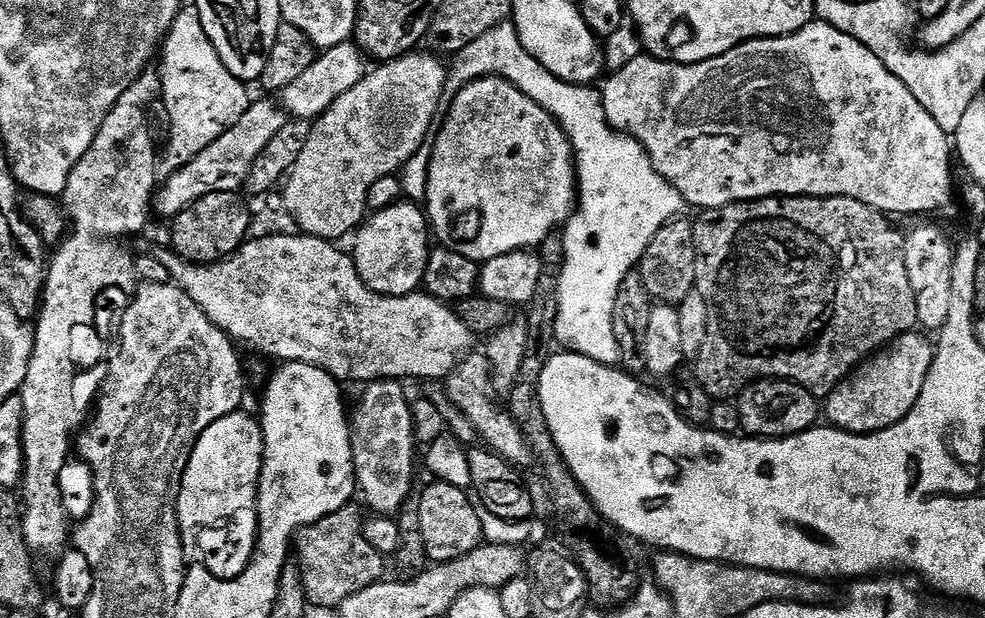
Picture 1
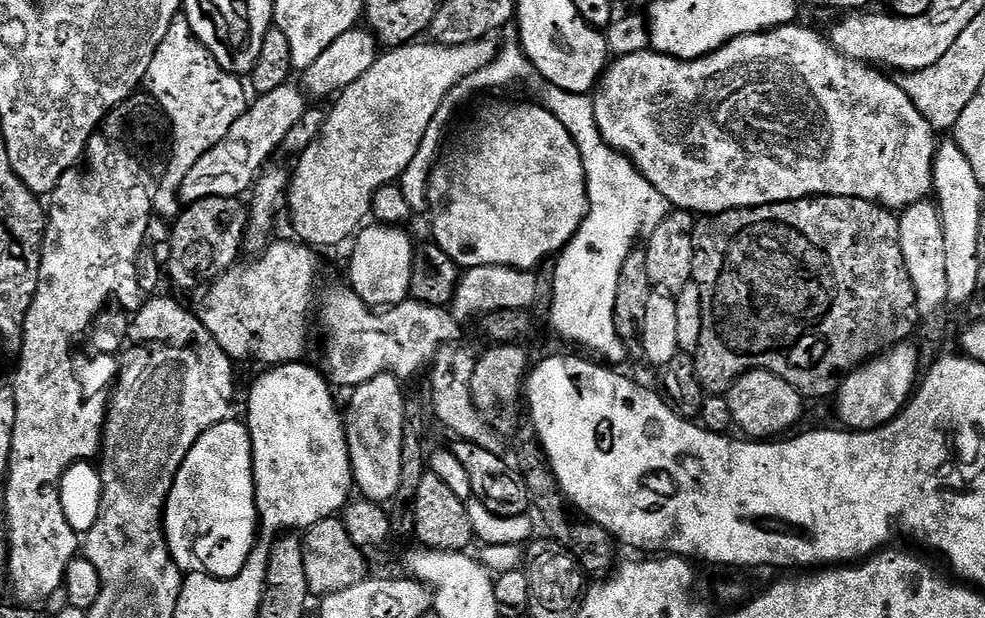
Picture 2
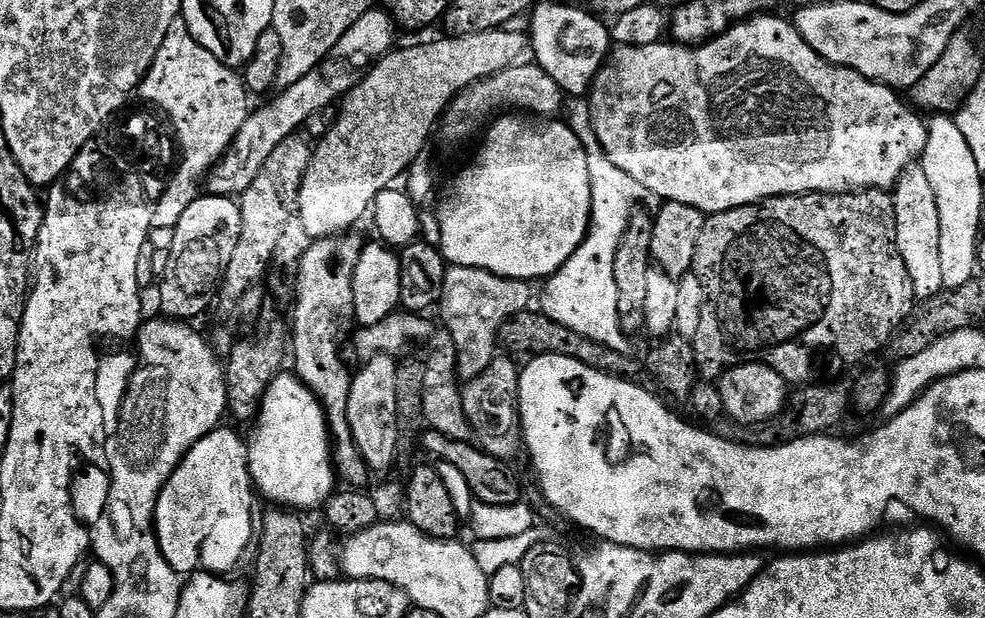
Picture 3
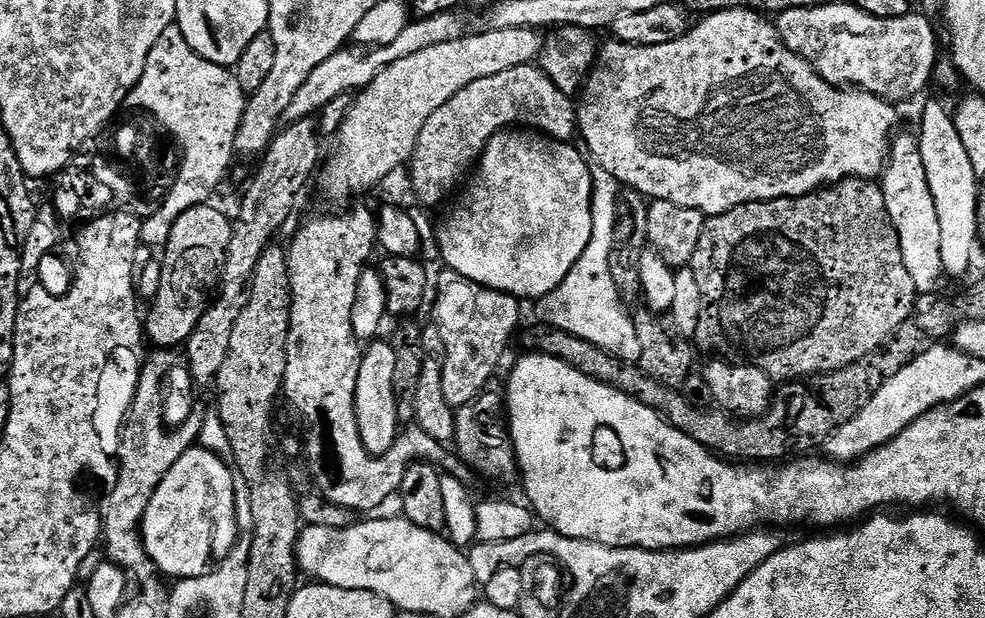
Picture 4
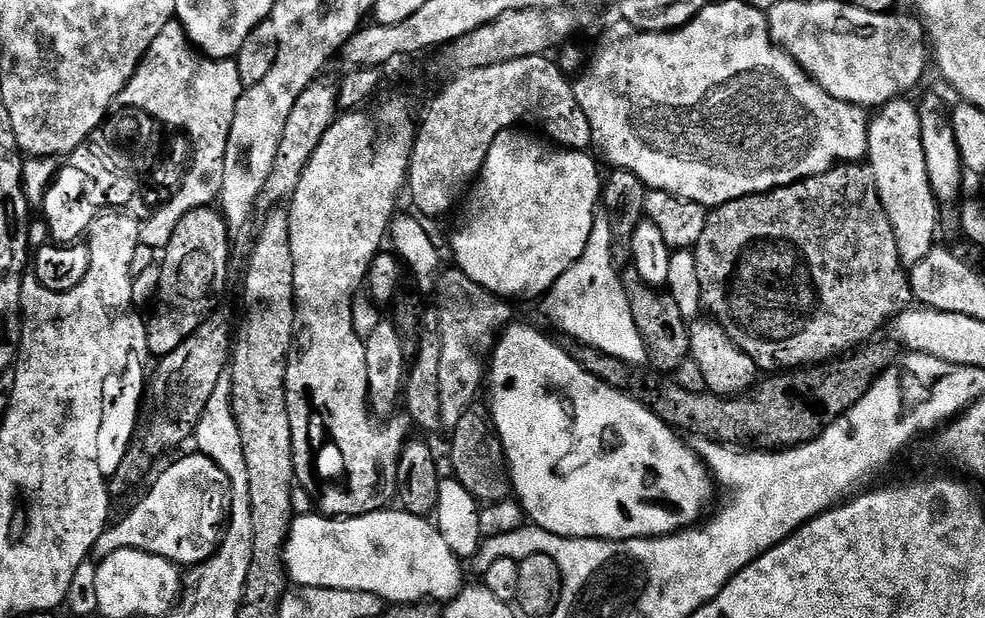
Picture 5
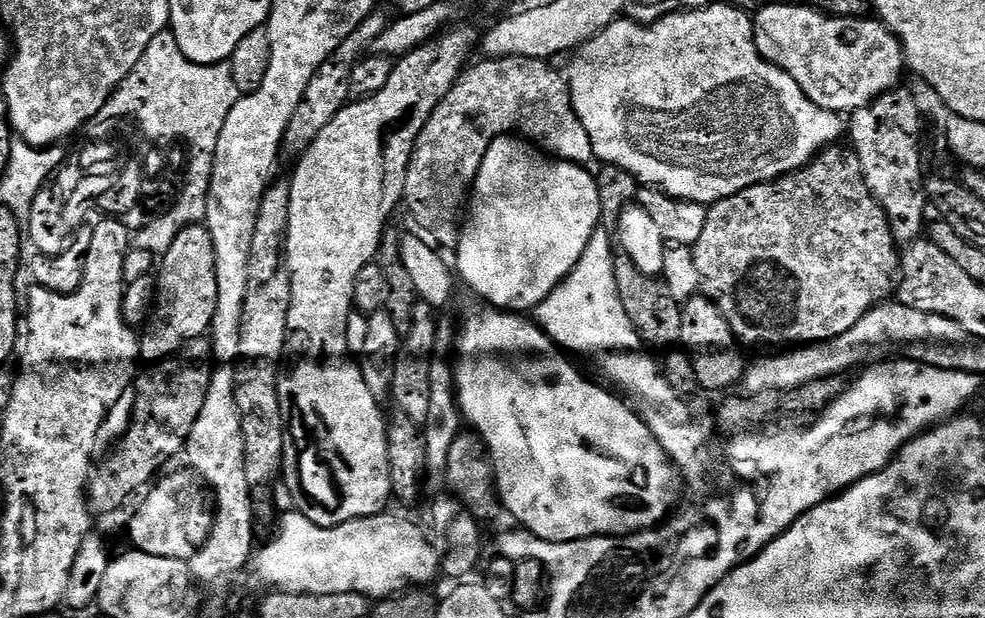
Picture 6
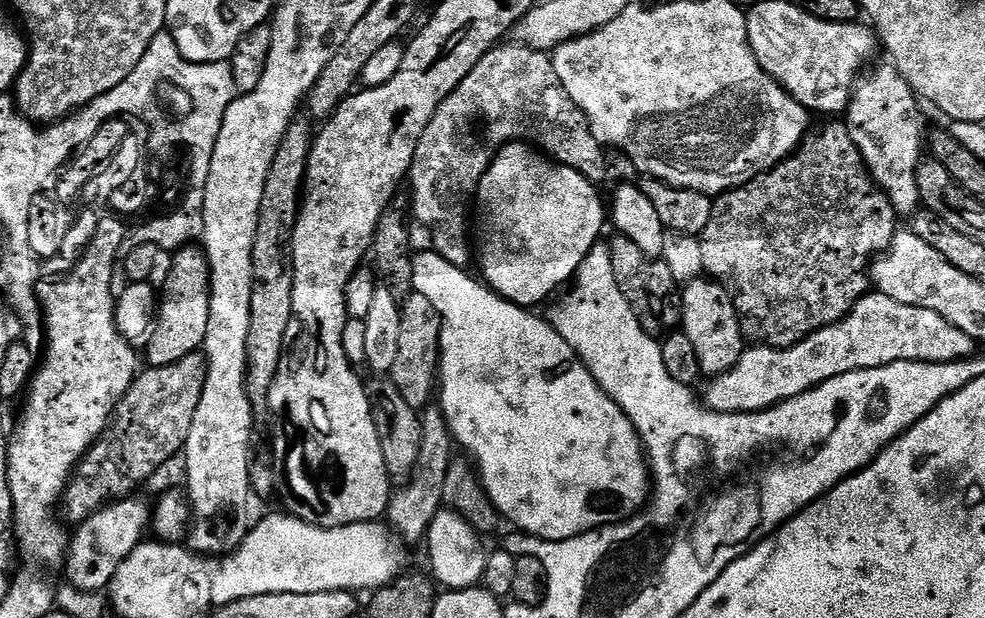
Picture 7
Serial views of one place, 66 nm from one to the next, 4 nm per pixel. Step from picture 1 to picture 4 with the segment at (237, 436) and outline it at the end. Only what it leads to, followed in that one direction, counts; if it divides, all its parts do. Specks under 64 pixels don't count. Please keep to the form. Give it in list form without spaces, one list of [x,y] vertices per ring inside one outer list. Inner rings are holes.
[[[187,448],[182,458],[178,458],[178,462],[170,466],[158,490],[154,490],[154,498],[150,498],[150,506],[146,506],[146,514],[140,523],[140,538],[144,541],[146,554],[155,564],[157,572],[165,577],[173,576],[173,581],[176,582],[198,578],[208,575],[213,565],[230,554],[236,544],[236,537],[241,533],[236,521],[236,484],[238,488],[238,480],[229,461],[221,453],[212,452],[208,448]]]

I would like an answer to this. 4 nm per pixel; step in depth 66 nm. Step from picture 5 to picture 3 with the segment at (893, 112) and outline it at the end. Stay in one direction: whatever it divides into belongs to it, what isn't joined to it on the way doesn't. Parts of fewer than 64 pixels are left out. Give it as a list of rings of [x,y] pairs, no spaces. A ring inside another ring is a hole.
[[[913,166],[901,176],[891,193],[896,229],[898,230],[898,250],[910,270],[910,282],[914,282],[914,294],[917,301],[923,302],[945,291],[942,282],[942,261],[940,261],[940,243],[942,243],[942,222],[938,222],[938,201],[923,167]]]

